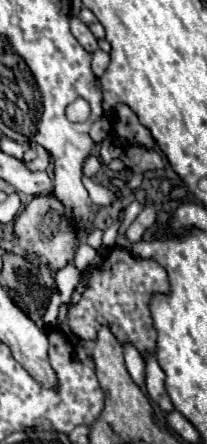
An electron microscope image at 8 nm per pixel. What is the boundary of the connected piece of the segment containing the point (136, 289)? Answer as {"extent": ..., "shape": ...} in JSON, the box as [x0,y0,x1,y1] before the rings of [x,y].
{"extent":[70,246,170,356],"shape":[[[122,246],[102,250],[102,264],[88,270],[90,280],[82,292],[82,298],[70,308],[70,330],[82,338],[88,346],[94,344],[102,326],[108,326],[120,344],[134,344],[142,356],[156,354],[156,328],[152,324],[150,300],[154,294],[168,294],[170,282],[166,268],[156,260],[136,258]]]}

